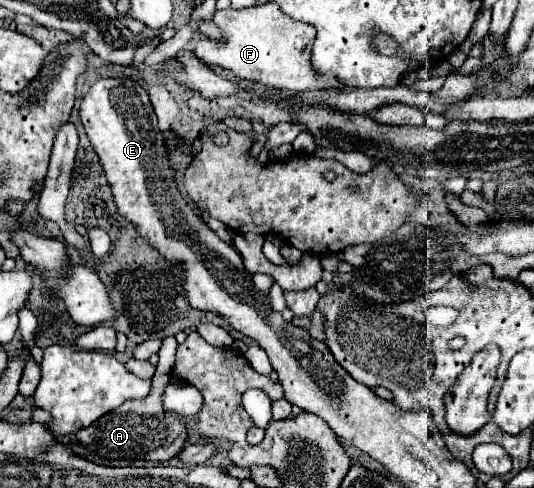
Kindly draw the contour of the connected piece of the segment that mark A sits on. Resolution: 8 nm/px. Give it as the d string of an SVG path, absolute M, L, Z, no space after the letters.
M168 337L162 341L162 347L158 351L160 361L156 365L156 373L152 377L152 391L142 401L126 401L116 411L110 411L102 415L96 423L92 423L86 429L80 429L76 433L76 439L80 445L84 445L90 453L98 455L102 459L102 465L112 467L124 467L130 465L130 461L144 459L144 461L168 461L186 443L186 425L182 417L176 417L174 413L168 413L162 409L162 393L164 387L170 381L170 369L174 365L174 353L176 353L176 339Z

